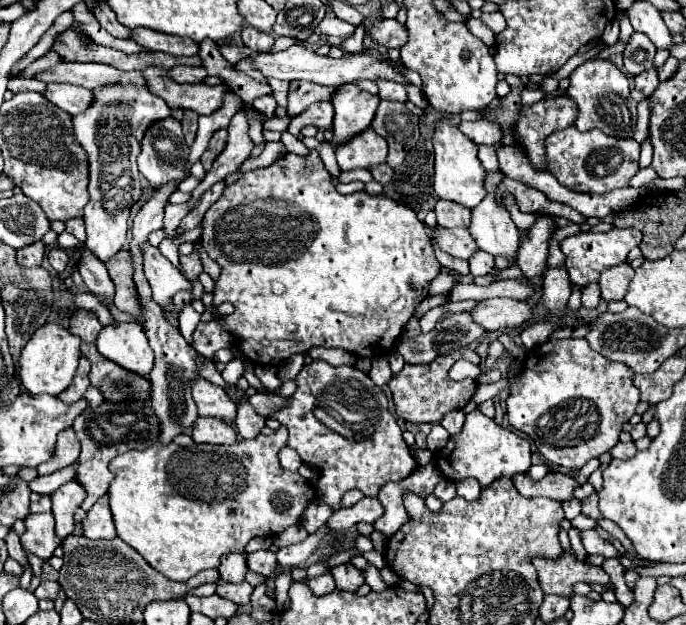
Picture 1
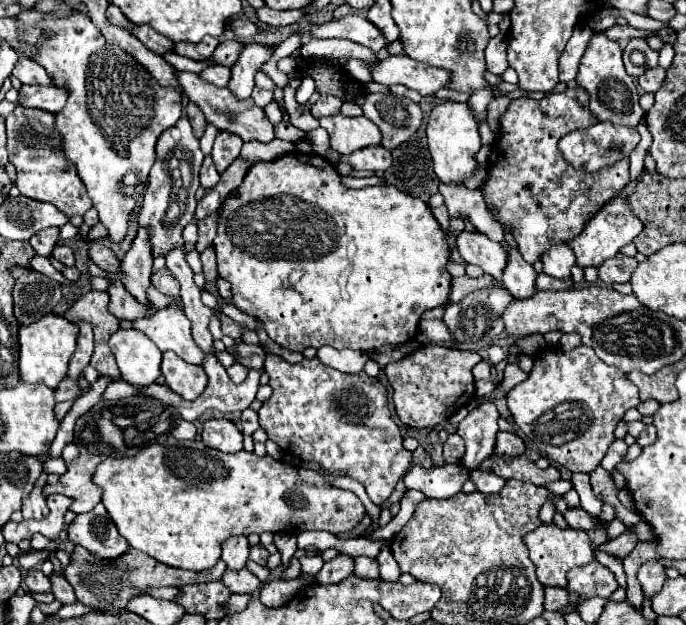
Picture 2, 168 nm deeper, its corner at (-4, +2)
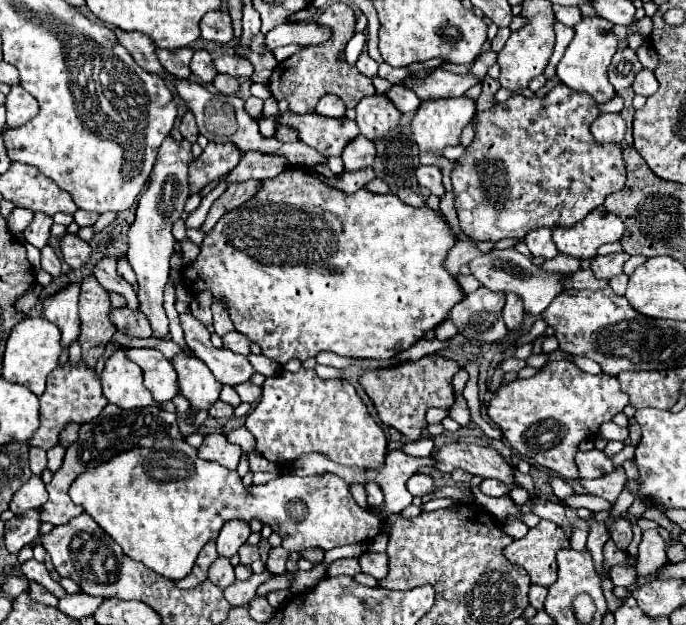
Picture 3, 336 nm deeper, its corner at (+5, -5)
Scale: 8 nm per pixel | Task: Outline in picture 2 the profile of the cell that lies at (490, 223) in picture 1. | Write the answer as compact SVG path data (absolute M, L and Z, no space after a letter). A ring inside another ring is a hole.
M503 244L505 250L509 252L509 264L503 272L503 286L513 294L513 298L517 300L525 300L537 294L535 288L535 276L537 272L533 270L531 264L527 264L519 250L513 250L509 244Z

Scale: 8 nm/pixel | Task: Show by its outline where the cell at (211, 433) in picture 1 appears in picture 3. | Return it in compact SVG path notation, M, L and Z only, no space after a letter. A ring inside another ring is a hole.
M210 433L204 437L202 447L198 449L198 457L206 459L206 461L216 461L224 467L236 469L238 461L240 461L242 449L238 445L232 445L226 435L222 433Z

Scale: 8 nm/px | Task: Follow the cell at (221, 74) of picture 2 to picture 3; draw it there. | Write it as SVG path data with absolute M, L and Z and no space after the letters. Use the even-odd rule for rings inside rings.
M216 75L214 81L212 81L212 87L214 87L218 93L232 95L232 93L238 91L238 81L236 81L232 75Z

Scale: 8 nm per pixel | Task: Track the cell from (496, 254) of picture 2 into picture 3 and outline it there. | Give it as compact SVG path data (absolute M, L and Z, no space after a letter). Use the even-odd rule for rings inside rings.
M504 249L504 251L492 251L492 253L482 253L476 259L472 259L470 263L470 271L472 275L488 289L492 291L514 291L522 297L524 301L524 309L526 313L532 315L540 315L550 301L562 293L562 285L560 279L564 275L558 273L544 273L538 265L534 265L528 257L524 257L522 253L518 253L516 249Z

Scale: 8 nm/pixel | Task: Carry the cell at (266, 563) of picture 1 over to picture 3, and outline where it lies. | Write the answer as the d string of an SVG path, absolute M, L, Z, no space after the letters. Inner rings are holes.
M244 543L244 545L240 547L240 551L238 551L238 557L240 557L240 563L242 563L242 565L250 565L252 561L260 559L260 553L258 553L258 547Z

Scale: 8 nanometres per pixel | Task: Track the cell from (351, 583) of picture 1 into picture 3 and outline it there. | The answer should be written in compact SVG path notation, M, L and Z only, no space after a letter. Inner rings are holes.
M362 553L360 555L360 569L366 575L372 575L376 579L384 579L388 575L388 557L386 553Z

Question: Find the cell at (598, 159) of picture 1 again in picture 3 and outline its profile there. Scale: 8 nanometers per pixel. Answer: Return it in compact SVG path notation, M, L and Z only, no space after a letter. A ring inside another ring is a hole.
M602 113L590 126L596 143L622 143L626 135L626 121L618 113Z

